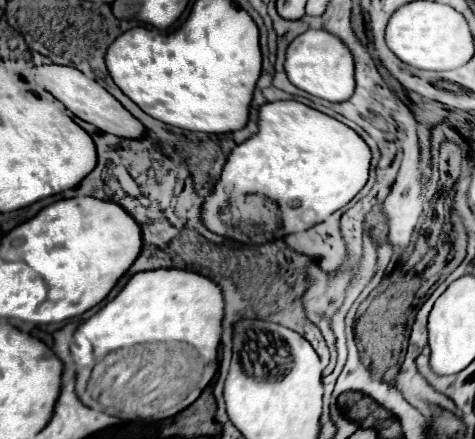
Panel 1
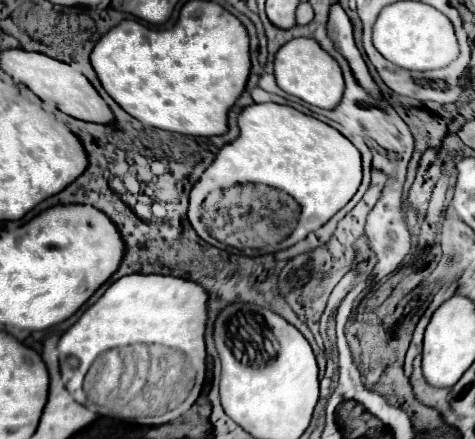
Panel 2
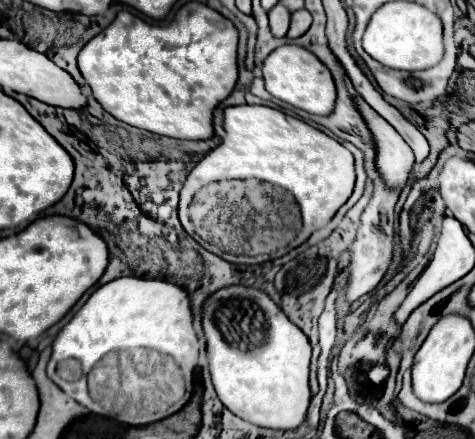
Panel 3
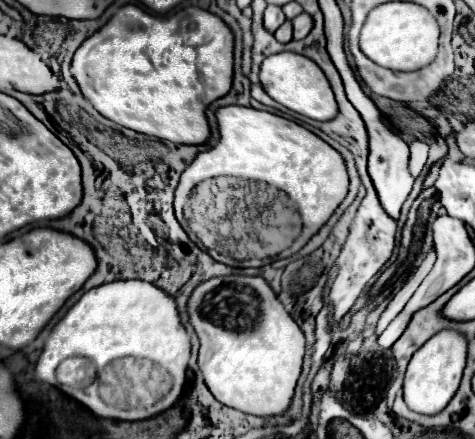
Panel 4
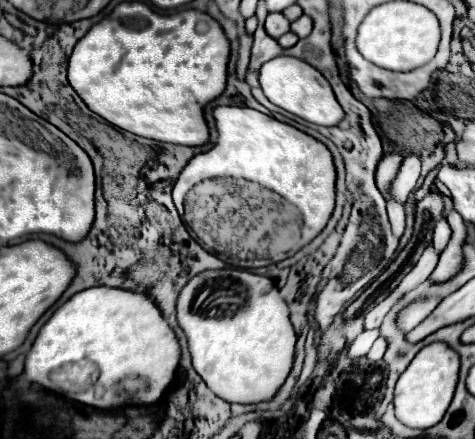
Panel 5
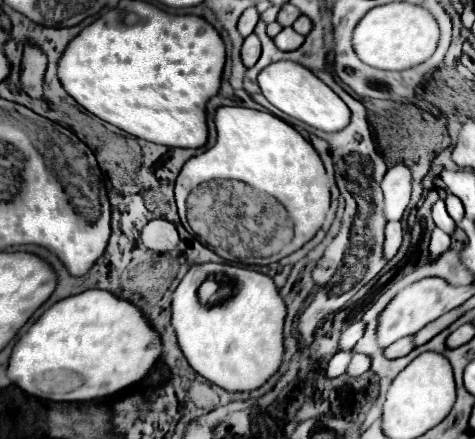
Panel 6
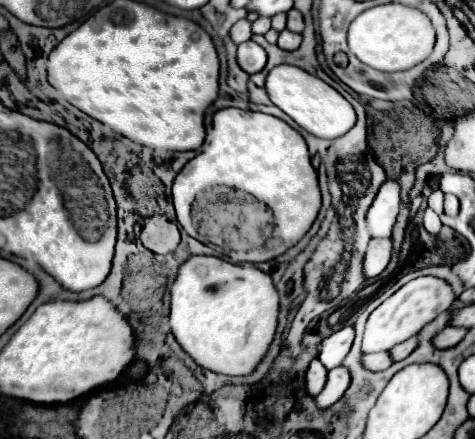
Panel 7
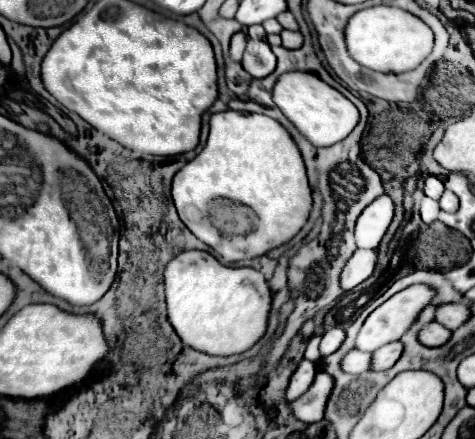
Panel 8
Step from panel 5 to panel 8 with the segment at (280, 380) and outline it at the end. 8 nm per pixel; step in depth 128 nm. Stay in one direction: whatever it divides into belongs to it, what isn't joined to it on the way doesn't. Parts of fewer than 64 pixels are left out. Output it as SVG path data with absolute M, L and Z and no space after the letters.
M184 250L164 268L164 292L170 324L194 350L216 356L240 354L254 346L266 330L272 298L262 272L254 268L222 266L208 252Z

